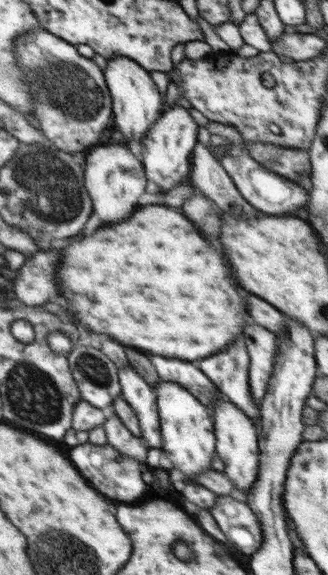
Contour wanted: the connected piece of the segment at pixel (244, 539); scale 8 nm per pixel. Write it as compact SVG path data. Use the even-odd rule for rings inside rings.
M222 495L217 497L210 512L220 530L240 552L252 555L261 547L261 524L248 503L237 501L230 495Z

